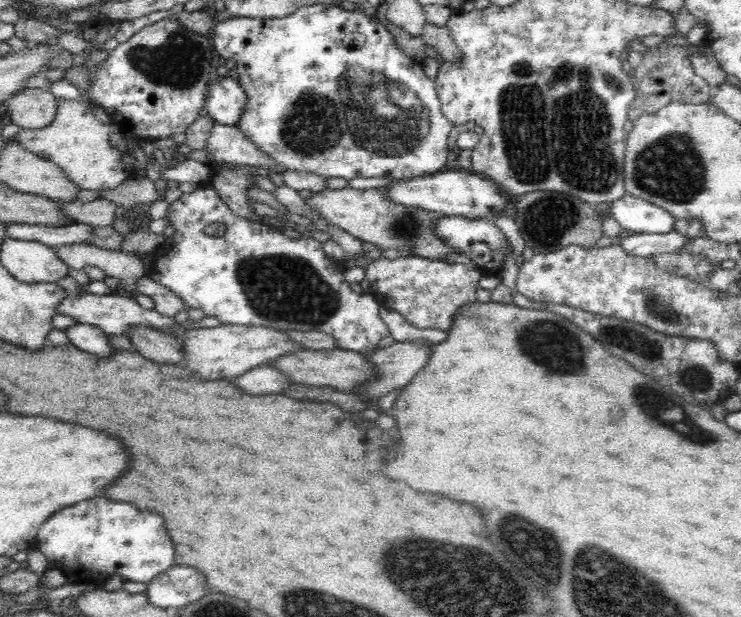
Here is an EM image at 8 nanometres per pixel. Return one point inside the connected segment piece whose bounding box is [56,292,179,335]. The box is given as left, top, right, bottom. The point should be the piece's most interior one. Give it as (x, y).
(110, 313)

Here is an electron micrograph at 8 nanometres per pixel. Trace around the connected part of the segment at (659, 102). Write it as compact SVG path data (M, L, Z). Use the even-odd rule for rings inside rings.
M685 4L679 10L668 13L674 20L673 34L664 35L664 38L655 47L644 49L641 65L634 69L634 83L642 93L645 110L650 113L665 107L673 100L692 104L708 103L714 92L714 87L696 74L692 61L690 61L693 49L686 38L690 30L696 26L694 15L690 14L690 9Z

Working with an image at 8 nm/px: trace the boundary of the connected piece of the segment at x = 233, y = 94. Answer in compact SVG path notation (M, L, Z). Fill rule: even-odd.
M230 76L222 77L210 86L202 113L214 123L231 126L244 114L246 103L248 96L245 96L244 87Z

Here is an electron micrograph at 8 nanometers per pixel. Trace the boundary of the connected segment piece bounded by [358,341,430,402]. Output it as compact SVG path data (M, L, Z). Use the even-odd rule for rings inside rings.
M399 341L385 349L377 349L369 360L378 368L378 376L358 395L365 396L367 402L378 400L389 392L401 389L414 375L428 363L430 347L428 342L412 343Z

